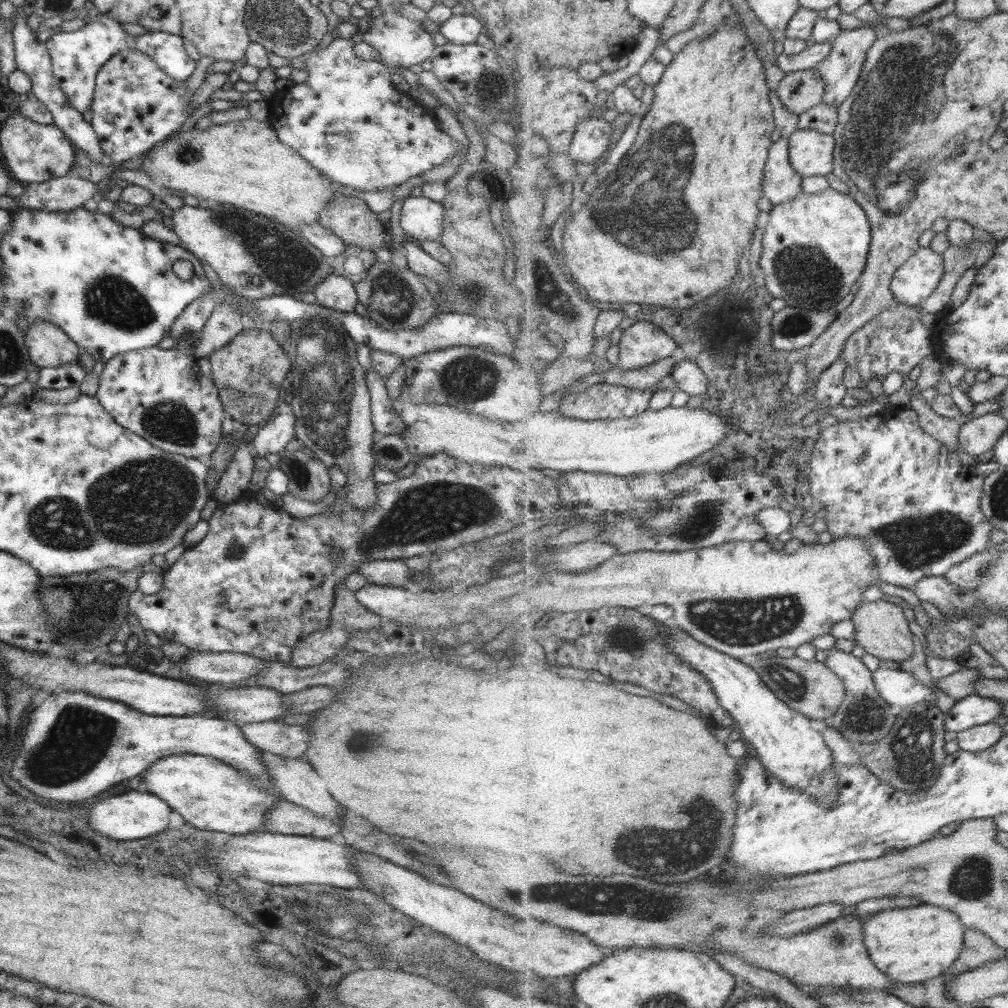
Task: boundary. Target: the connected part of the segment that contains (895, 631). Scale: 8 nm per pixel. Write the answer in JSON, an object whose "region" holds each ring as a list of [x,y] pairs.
{"region":[[[883,598],[878,601],[863,602],[850,619],[855,623],[855,644],[863,646],[867,653],[876,656],[879,660],[899,663],[907,660],[915,652],[913,632],[909,630],[909,621],[905,618],[901,606]]]}

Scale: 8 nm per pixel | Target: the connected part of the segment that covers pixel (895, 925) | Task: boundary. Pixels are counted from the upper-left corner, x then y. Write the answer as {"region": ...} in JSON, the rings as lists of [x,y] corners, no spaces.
{"region":[[[921,904],[874,914],[864,923],[865,945],[873,962],[899,983],[917,983],[941,976],[964,950],[966,927],[956,912]]]}

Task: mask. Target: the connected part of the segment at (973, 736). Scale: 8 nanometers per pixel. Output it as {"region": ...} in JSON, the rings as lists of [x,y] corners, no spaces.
{"region":[[[988,722],[958,732],[956,742],[959,749],[979,752],[993,747],[1003,735],[1005,735],[1003,734],[1003,726],[996,722]]]}

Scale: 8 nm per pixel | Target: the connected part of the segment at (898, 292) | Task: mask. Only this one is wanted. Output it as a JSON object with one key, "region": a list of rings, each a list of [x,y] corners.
{"region":[[[921,247],[893,277],[893,294],[903,305],[919,307],[937,290],[944,274],[944,256]]]}

